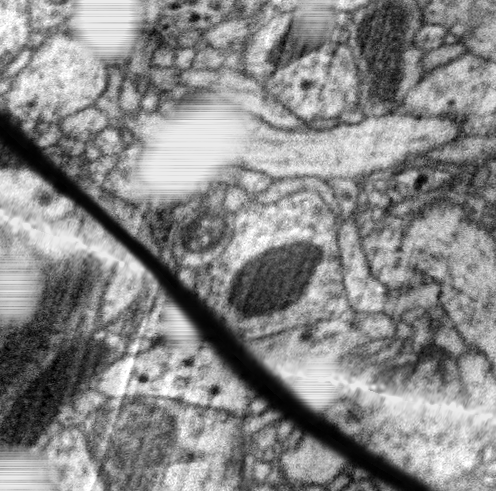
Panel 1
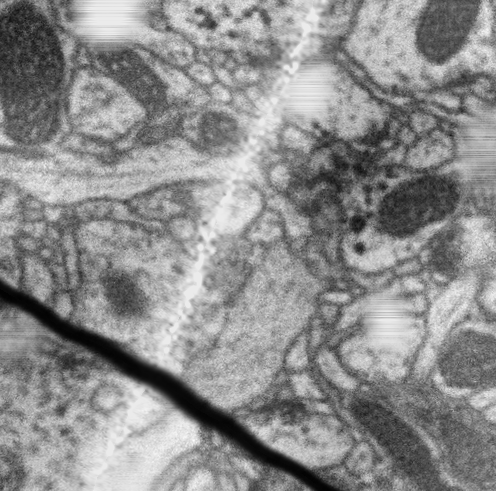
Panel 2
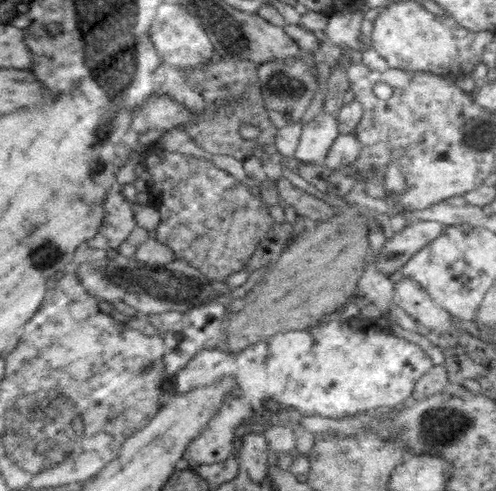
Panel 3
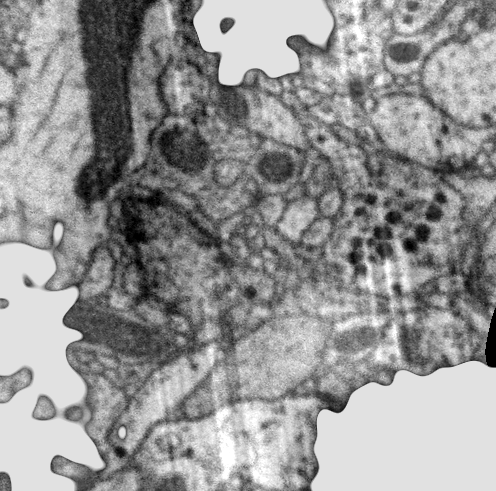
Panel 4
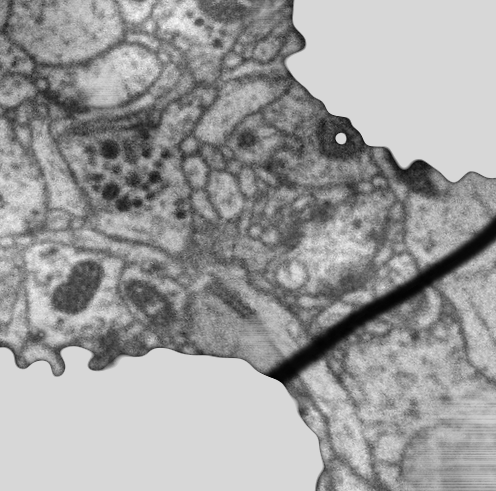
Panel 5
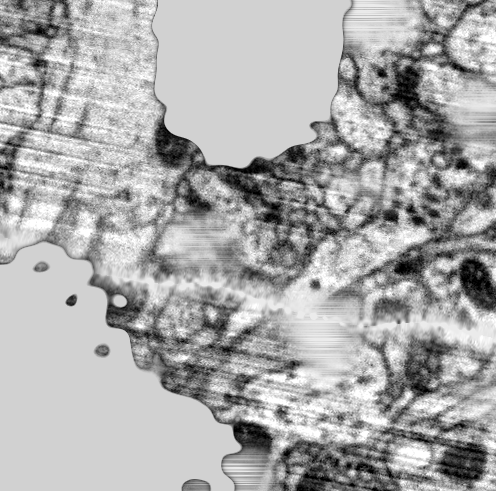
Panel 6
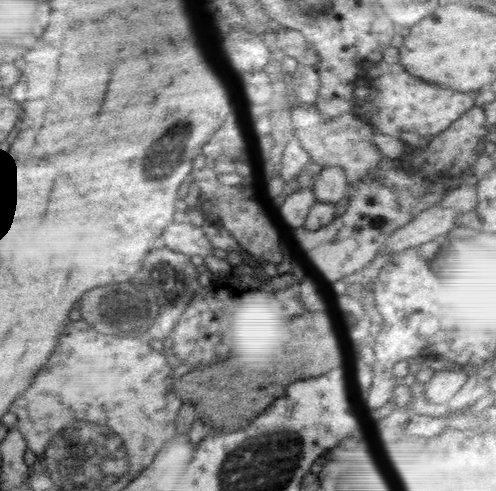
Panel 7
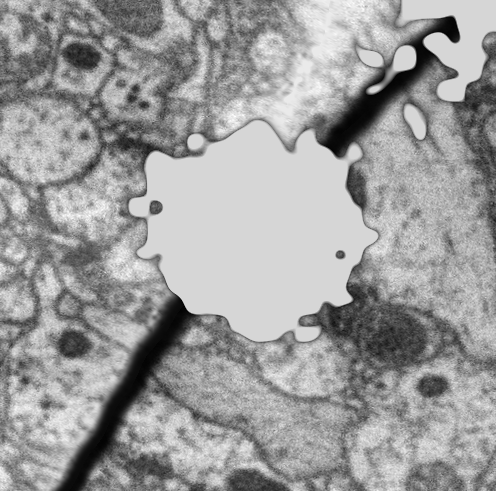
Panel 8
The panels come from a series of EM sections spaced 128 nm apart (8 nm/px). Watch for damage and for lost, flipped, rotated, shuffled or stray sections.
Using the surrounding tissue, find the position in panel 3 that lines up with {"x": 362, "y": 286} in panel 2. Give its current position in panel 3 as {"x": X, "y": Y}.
{"x": 441, "y": 205}

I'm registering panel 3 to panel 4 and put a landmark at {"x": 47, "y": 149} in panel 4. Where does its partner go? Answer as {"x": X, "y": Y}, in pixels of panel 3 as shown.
{"x": 56, "y": 106}

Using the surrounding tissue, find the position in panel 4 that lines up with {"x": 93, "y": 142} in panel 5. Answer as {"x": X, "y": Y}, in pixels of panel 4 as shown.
{"x": 425, "y": 203}

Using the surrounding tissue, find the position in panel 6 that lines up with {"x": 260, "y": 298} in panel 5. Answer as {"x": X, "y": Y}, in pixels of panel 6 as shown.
{"x": 306, "y": 283}

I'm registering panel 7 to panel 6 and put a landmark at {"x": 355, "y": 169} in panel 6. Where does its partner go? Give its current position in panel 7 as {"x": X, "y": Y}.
{"x": 315, "y": 173}

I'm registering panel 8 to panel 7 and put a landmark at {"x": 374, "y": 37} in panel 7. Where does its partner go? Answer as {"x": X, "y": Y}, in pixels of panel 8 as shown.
{"x": 117, "y": 111}

